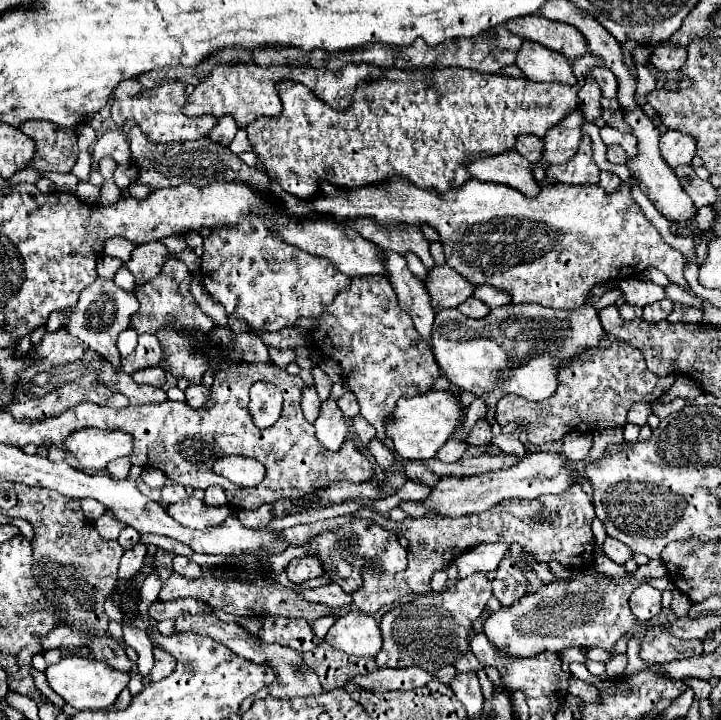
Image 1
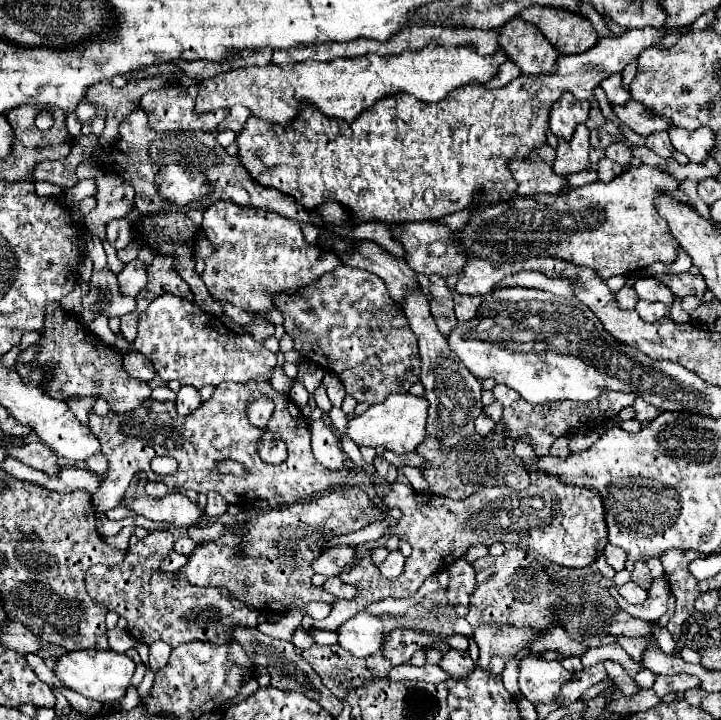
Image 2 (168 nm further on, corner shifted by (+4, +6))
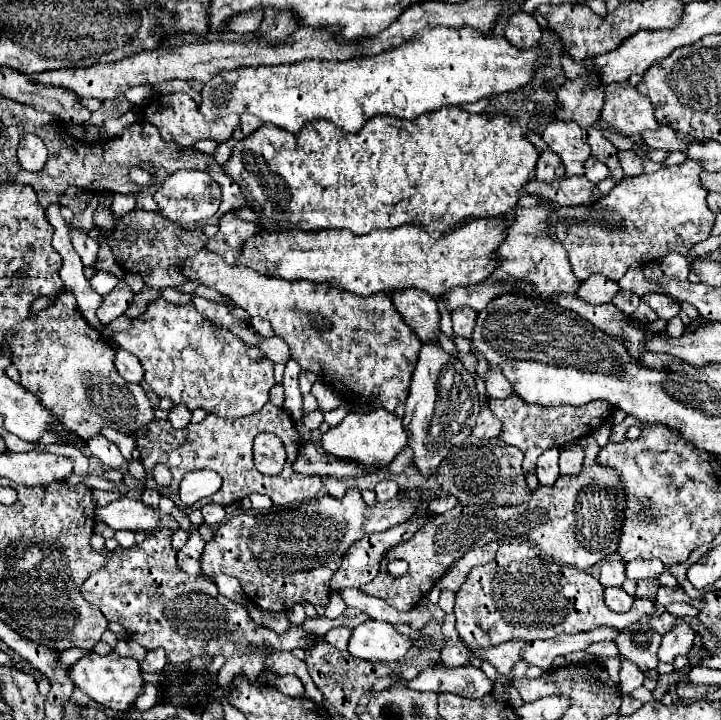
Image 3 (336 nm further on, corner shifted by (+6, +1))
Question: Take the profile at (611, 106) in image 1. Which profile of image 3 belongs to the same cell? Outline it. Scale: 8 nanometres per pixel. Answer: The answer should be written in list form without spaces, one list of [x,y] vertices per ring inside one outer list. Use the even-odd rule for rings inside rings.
[[[660,124],[658,130],[648,130],[642,134],[646,146],[650,148],[660,148],[666,152],[688,152],[688,144],[692,142],[690,136],[682,136],[678,132],[674,132],[668,124]]]

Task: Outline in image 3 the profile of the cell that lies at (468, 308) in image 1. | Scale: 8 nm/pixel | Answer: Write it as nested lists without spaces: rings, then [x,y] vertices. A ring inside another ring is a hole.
[[[460,308],[456,312],[452,312],[452,324],[454,324],[454,332],[462,338],[470,338],[474,332],[474,324],[476,324],[476,312],[472,312],[472,308]]]

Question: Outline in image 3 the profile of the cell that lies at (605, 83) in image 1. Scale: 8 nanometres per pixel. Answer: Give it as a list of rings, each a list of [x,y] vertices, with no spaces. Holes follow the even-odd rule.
[[[616,82],[606,86],[606,104],[602,120],[608,122],[622,136],[634,136],[644,130],[656,130],[660,124],[654,118],[650,100],[638,92],[630,82]]]

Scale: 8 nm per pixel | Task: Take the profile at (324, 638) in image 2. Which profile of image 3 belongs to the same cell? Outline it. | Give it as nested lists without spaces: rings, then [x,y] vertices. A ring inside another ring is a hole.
[[[338,626],[338,628],[330,630],[330,632],[328,632],[324,638],[326,638],[326,642],[330,642],[332,646],[336,646],[338,650],[346,650],[348,640],[350,640],[350,632],[352,632],[352,628]]]

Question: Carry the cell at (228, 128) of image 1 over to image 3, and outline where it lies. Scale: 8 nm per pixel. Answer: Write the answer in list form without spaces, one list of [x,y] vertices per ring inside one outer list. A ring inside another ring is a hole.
[[[242,114],[240,116],[240,128],[234,132],[234,140],[242,140],[246,136],[250,136],[252,132],[256,132],[264,122],[258,120],[256,116],[250,116],[250,114]]]

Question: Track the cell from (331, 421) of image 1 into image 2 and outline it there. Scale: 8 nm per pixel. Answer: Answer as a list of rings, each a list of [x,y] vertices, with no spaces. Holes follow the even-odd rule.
[[[324,419],[312,421],[310,433],[312,433],[312,451],[318,463],[322,463],[328,469],[340,469],[348,461],[348,455],[344,455],[334,429],[328,427]]]

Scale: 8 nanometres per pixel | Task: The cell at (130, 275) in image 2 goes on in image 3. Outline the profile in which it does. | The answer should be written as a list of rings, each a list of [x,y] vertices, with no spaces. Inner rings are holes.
[[[120,280],[120,282],[116,284],[116,288],[102,298],[100,308],[96,310],[98,320],[100,320],[102,324],[110,324],[112,320],[116,320],[118,316],[122,316],[122,314],[126,312],[126,308],[130,306],[132,298],[134,298],[132,290]]]

